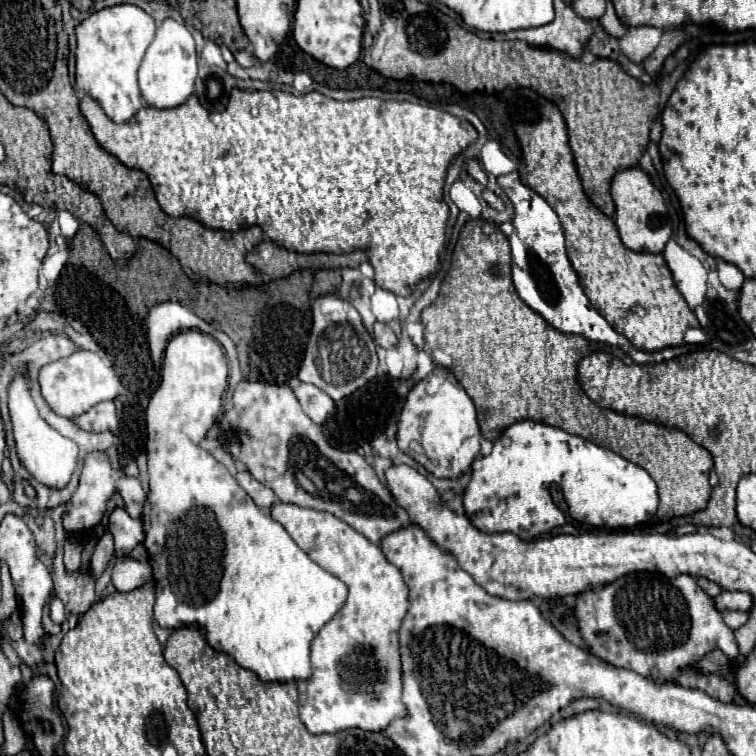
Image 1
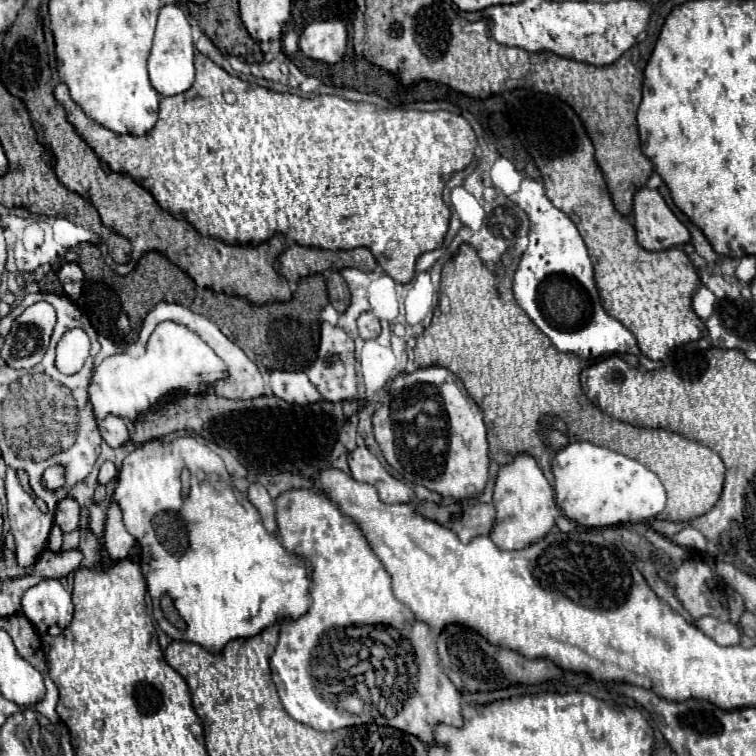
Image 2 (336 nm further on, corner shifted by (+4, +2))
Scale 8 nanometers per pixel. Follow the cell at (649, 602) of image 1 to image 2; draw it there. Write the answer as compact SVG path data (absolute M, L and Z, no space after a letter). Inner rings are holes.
M703 617L703 619L697 621L697 627L721 647L739 645L741 633L739 633L739 629L733 623L723 623L717 617Z

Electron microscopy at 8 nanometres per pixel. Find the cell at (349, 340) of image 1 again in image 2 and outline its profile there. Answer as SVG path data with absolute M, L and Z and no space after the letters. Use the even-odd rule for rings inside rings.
M329 323L321 325L321 345L315 363L307 369L309 381L317 387L317 391L327 401L353 401L357 397L357 373L355 373L355 357L353 357L353 341L341 327L333 327Z

